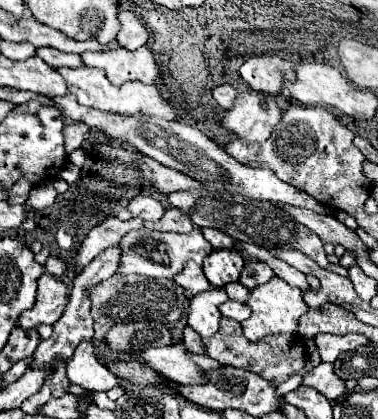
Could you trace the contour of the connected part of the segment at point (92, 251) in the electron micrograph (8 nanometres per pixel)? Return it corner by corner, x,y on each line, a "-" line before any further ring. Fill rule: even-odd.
105,218
99,226
95,226
87,238
83,240
81,248
79,248
79,256
75,260
75,276
95,258
99,256
99,252
111,248
111,246
117,246
117,242
131,230
139,230
143,228
143,220
139,218
131,218
127,222
119,220
119,218

